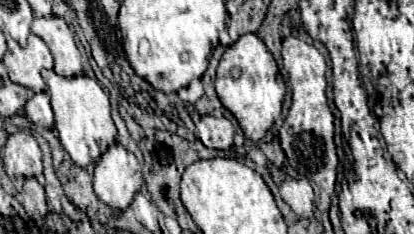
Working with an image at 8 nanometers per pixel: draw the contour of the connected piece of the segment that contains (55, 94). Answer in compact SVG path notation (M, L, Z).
M43 70L43 80L47 84L47 94L51 98L51 106L55 112L55 130L69 152L73 162L81 168L93 164L113 142L117 136L117 128L111 120L109 96L97 84L97 80L79 74L79 76L59 76L55 70Z

